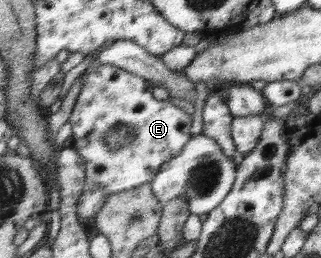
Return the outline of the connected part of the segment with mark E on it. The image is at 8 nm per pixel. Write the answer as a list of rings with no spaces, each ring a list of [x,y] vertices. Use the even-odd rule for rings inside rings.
[[[91,64],[81,77],[84,77],[84,85],[68,122],[73,126],[71,147],[85,162],[86,176],[77,212],[78,219],[85,224],[112,196],[150,182],[163,165],[179,155],[189,139],[191,115],[175,107],[170,99],[153,99],[151,85],[142,76],[123,68]],[[117,123],[131,131],[133,141],[119,151],[111,151],[105,143],[105,135]]]

